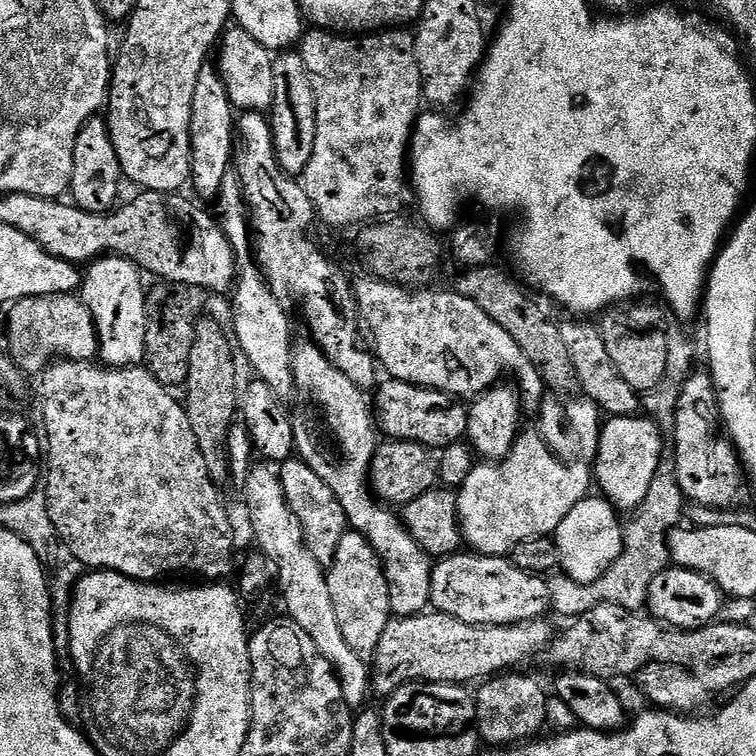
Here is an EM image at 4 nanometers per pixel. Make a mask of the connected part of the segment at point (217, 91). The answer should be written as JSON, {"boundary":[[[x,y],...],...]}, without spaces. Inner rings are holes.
{"boundary":[[[206,62],[199,71],[191,102],[191,183],[197,194],[208,200],[219,197],[222,182],[230,174],[234,158],[236,114],[217,65]]]}

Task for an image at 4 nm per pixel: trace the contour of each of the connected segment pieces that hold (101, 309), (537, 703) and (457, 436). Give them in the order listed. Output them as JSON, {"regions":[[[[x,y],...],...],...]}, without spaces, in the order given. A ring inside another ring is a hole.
{"regions":[[[[105,254],[89,263],[82,272],[82,299],[94,314],[94,322],[100,339],[99,359],[110,368],[135,368],[146,360],[146,306],[148,292],[144,288],[145,273],[141,268],[125,256]]],[[[508,670],[485,679],[475,689],[476,728],[485,745],[503,748],[523,744],[539,737],[548,724],[547,700],[549,693],[532,676],[523,676],[520,670]]],[[[391,378],[381,379],[374,392],[374,412],[378,417],[379,431],[385,437],[418,442],[433,450],[457,444],[467,437],[468,408],[460,404],[463,403],[459,399],[444,392]]]]}

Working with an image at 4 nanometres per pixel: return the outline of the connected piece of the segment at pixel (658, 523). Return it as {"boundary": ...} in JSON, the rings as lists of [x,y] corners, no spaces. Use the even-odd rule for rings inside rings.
{"boundary":[[[661,459],[646,498],[631,513],[632,521],[623,525],[624,545],[610,570],[606,570],[606,574],[602,574],[602,578],[592,584],[575,584],[566,575],[553,575],[548,580],[551,611],[556,611],[560,616],[575,618],[594,610],[594,606],[599,604],[613,604],[631,612],[640,612],[647,605],[650,582],[654,582],[654,578],[658,578],[658,574],[669,567],[668,533],[681,523],[680,515],[684,512],[684,504],[686,505],[686,497],[678,486],[675,459]]]}

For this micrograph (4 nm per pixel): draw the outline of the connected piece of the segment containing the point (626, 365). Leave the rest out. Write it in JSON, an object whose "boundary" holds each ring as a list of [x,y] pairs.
{"boundary":[[[628,302],[605,311],[602,316],[604,321],[599,321],[598,324],[606,342],[606,350],[609,351],[618,374],[622,374],[622,378],[630,382],[633,390],[641,394],[655,393],[666,374],[670,329],[664,321],[665,309],[661,308],[643,308],[640,302]]]}

